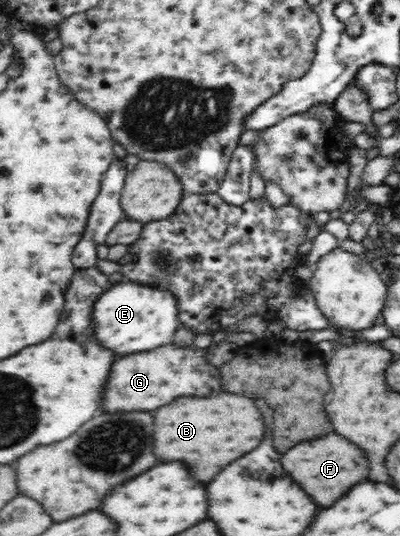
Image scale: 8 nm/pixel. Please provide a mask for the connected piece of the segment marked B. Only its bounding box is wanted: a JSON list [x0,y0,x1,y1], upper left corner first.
[156,394,266,482]

